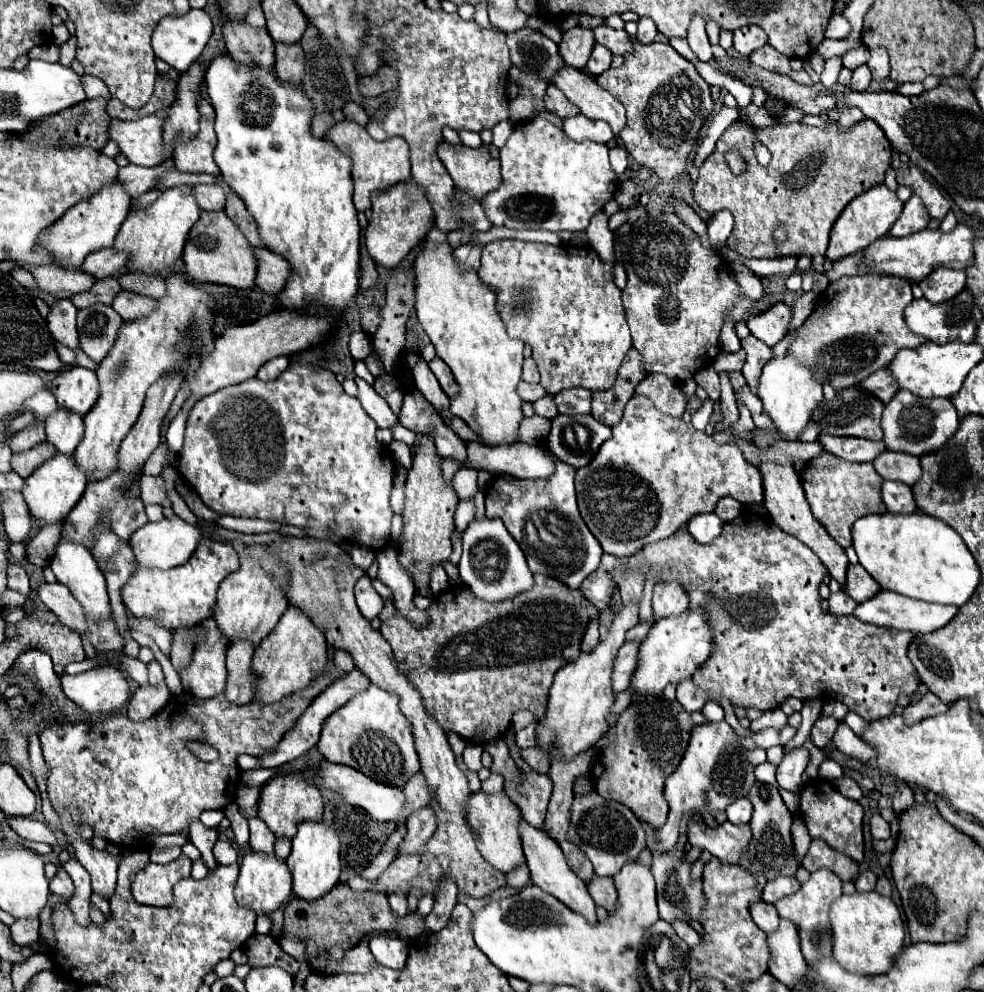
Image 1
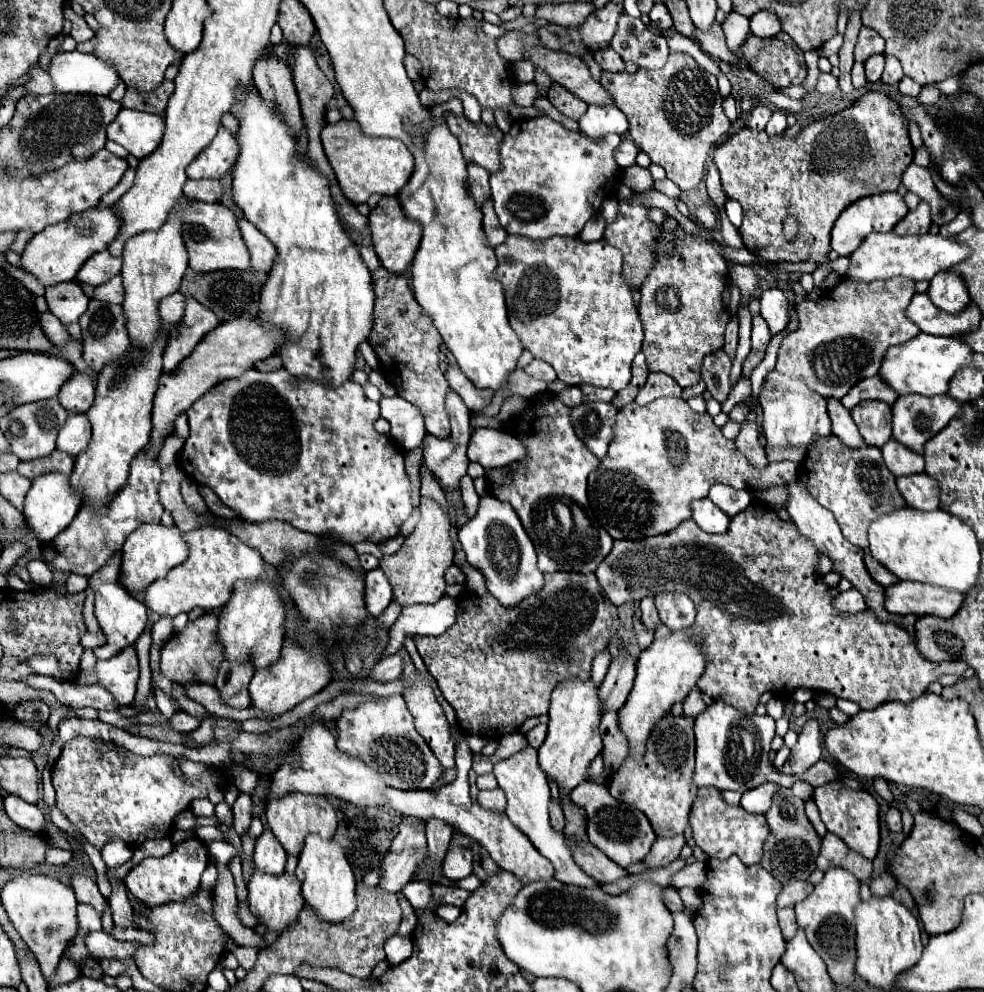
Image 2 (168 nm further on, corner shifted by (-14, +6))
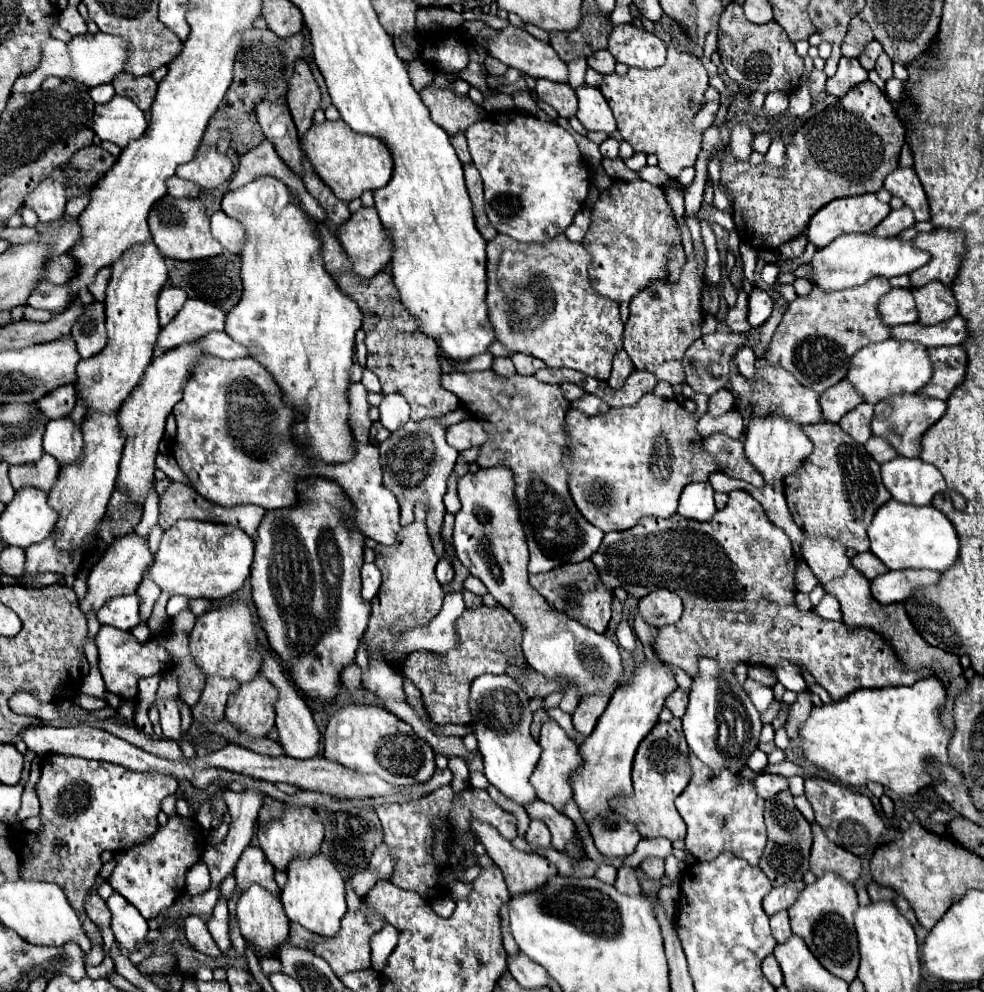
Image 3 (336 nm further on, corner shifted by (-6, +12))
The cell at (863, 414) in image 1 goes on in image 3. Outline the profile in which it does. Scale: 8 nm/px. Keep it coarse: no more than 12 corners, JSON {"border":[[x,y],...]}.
{"border":[[862,402],[840,420],[840,428],[864,444],[872,436],[874,406]]}

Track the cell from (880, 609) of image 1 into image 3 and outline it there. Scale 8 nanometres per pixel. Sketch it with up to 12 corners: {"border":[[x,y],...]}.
{"border":[[926,568],[890,570],[872,580],[880,604],[906,600],[940,580]]}

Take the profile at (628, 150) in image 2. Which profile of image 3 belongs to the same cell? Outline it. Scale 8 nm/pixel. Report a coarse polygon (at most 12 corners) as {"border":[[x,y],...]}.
{"border":[[608,138],[600,144],[604,158],[616,158],[620,142]]}

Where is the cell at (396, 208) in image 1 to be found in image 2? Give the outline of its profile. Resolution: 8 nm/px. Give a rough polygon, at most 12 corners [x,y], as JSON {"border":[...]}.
{"border":[[398,196],[370,212],[382,266],[400,274],[412,264],[420,222],[406,218]]}

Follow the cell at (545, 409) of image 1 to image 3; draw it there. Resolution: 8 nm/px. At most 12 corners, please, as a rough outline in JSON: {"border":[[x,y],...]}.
{"border":[[562,384],[562,394],[570,402],[584,398],[576,384]]}

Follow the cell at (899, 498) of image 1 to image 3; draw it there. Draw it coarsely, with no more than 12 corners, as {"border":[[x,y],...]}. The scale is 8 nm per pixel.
{"border":[[896,456],[880,466],[894,500],[930,504],[946,492],[938,468]]}

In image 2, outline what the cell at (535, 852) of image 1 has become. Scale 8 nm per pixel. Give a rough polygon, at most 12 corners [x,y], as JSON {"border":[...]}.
{"border":[[536,750],[494,764],[508,818],[564,884],[596,888],[548,820],[550,788]]}

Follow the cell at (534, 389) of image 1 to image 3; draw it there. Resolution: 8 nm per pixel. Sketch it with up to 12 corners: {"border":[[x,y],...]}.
{"border":[[494,358],[492,370],[500,376],[514,376],[510,358]]}

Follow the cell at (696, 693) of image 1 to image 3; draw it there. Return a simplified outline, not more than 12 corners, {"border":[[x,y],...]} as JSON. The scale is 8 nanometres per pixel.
{"border":[[680,688],[666,698],[676,718],[684,716],[688,696]]}

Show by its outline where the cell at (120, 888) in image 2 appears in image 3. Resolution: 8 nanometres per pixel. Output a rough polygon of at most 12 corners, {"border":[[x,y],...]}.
{"border":[[120,894],[106,904],[124,956],[138,950],[148,922]]}

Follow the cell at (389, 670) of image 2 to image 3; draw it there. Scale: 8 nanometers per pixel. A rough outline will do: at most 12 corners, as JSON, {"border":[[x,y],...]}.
{"border":[[462,592],[446,594],[430,626],[396,642],[388,660],[404,662],[414,650],[444,654],[458,642],[454,622],[466,606]]}

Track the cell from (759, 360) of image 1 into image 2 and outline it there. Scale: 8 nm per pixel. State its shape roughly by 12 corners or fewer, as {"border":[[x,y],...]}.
{"border":[[762,316],[752,318],[752,350],[764,352],[770,330]]}

